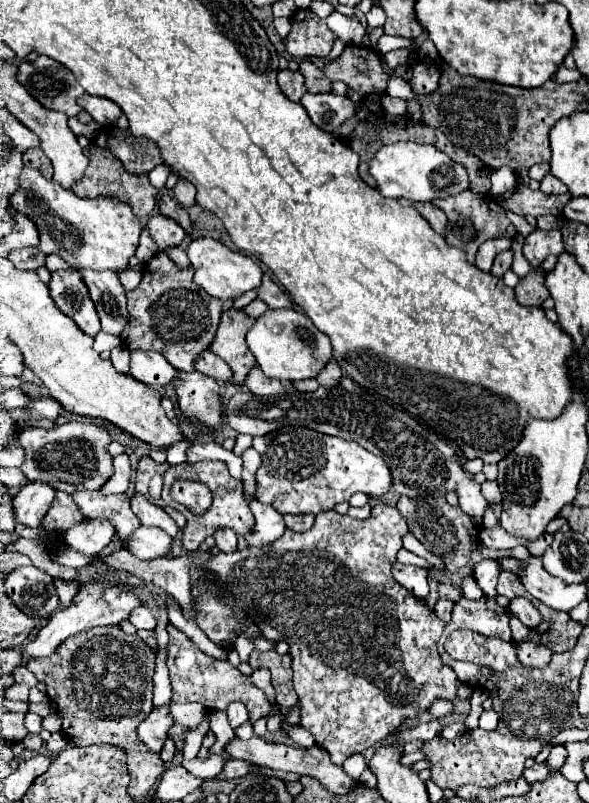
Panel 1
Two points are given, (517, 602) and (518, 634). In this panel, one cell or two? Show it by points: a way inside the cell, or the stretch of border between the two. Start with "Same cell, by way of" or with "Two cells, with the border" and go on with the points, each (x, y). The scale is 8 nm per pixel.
Two cells, with the border (513, 616), (517, 617), (524, 625), (526, 625), (526, 627), (529, 627), (531, 630)

